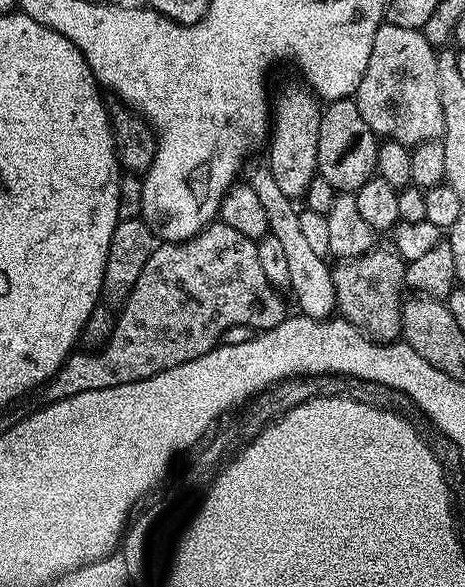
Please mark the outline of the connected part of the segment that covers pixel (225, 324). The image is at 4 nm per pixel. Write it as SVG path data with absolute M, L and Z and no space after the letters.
M212 222L196 236L187 236L180 240L183 240L180 244L160 243L153 254L149 254L145 270L141 270L137 277L137 286L133 286L129 298L118 309L115 328L107 342L92 352L72 351L54 376L42 385L44 401L64 400L85 390L101 390L166 372L173 362L182 361L185 354L202 354L216 347L218 340L215 339L230 328L266 330L275 328L285 319L283 300L279 297L282 295L272 288L265 278L265 270L261 270L256 241L245 238L245 234L222 222Z

